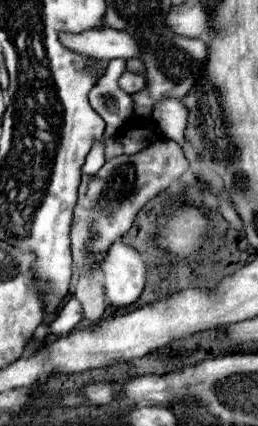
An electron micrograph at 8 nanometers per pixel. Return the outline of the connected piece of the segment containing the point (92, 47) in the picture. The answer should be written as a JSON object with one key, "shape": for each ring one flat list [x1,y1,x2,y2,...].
{"shape":[[91,28,79,34,61,32,59,40,69,50,97,60,113,58,137,58,137,40,127,32,115,32,113,28]]}

